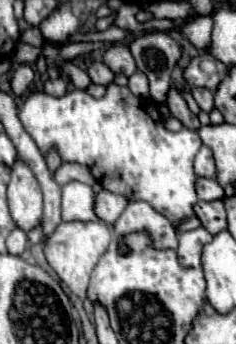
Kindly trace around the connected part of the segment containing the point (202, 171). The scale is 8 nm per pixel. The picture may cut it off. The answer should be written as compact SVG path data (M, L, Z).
M201 145L197 157L195 157L195 173L199 177L209 177L209 179L215 179L215 161L213 161L213 155L211 155L211 149Z

